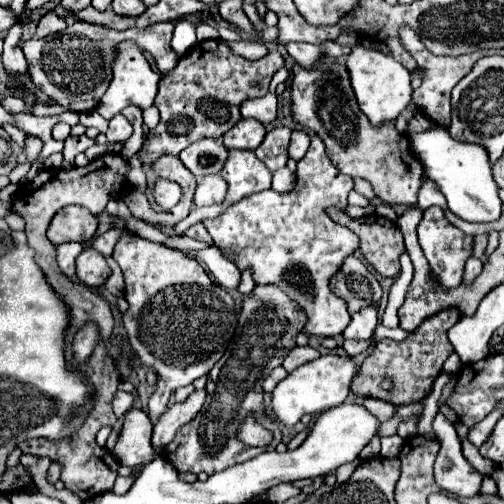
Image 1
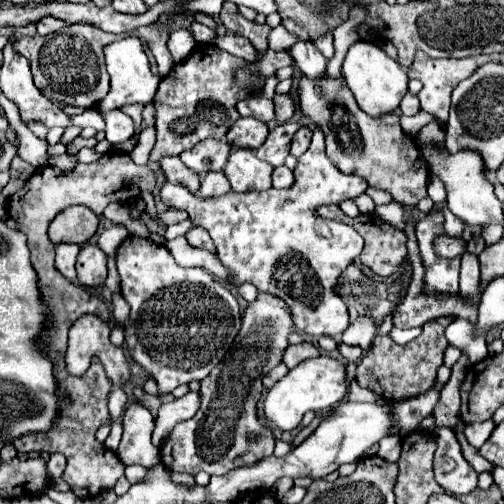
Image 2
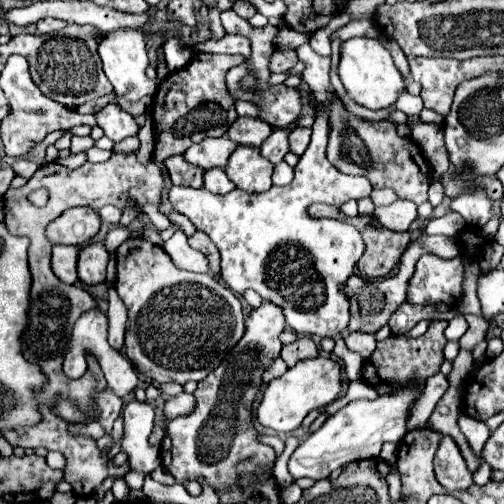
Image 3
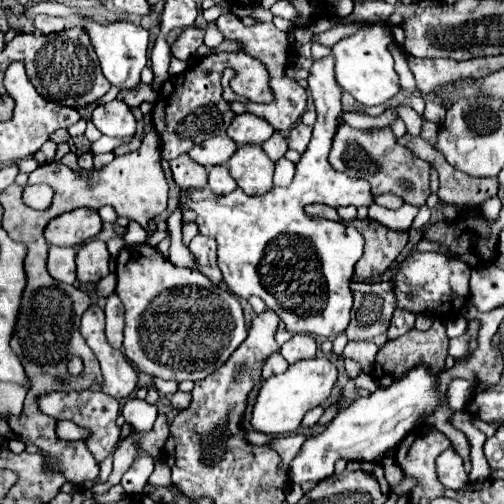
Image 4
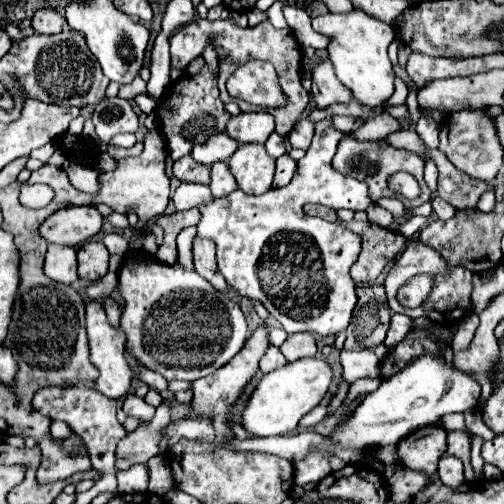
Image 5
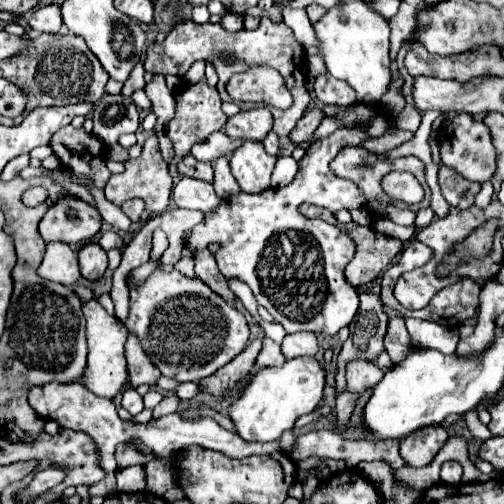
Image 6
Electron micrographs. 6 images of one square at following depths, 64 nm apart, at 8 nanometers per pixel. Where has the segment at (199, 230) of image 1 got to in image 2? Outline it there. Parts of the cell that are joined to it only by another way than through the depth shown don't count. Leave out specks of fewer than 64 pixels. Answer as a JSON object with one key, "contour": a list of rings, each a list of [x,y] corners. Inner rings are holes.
{"contour":[[[198,226],[190,228],[190,230],[186,232],[186,240],[188,240],[188,244],[194,246],[194,248],[204,248],[204,250],[216,254],[216,246],[214,246],[212,238],[208,236],[208,232],[204,232],[204,228],[198,228]]]}

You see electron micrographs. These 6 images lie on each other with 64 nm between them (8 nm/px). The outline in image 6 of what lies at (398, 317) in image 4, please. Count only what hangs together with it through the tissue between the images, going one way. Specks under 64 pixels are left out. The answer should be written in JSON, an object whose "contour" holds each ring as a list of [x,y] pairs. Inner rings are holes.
{"contour":[[[390,318],[388,332],[384,336],[384,346],[394,364],[400,364],[404,360],[404,356],[412,350],[412,348],[408,348],[408,342],[410,342],[410,336],[404,326],[404,318]]]}

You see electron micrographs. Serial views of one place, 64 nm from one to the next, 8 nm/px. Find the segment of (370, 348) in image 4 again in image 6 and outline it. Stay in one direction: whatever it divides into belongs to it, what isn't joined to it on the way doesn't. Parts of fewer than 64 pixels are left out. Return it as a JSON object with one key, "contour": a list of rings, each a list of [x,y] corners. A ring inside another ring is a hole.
{"contour":[[[354,360],[346,368],[346,380],[348,380],[346,390],[362,396],[366,390],[374,388],[382,380],[382,376],[384,376],[384,372],[378,370],[378,366],[374,362]]]}

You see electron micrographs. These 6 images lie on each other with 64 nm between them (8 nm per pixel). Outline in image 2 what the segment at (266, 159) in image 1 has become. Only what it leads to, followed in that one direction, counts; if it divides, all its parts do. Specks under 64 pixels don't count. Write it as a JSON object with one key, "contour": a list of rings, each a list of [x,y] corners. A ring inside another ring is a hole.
{"contour":[[[288,122],[288,124],[276,126],[268,134],[266,142],[256,150],[256,156],[260,156],[260,160],[270,162],[272,166],[284,164],[284,158],[290,154],[290,140],[292,140],[294,132],[301,127],[300,122]]]}

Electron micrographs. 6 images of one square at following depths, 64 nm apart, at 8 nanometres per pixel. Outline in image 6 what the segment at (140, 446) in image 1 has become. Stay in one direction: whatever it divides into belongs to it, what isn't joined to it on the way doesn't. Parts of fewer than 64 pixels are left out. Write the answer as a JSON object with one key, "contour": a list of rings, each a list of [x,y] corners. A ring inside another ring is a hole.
{"contour":[[[128,388],[122,392],[122,406],[130,412],[130,414],[138,414],[144,410],[144,404],[142,404],[142,396],[134,390],[134,388]],[[130,466],[126,470],[116,472],[118,490],[120,492],[140,492],[146,488],[146,474],[140,466]]]}

